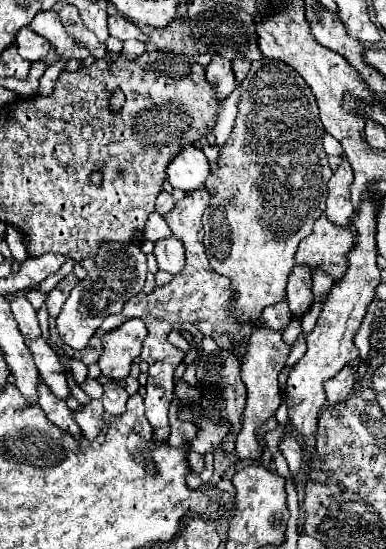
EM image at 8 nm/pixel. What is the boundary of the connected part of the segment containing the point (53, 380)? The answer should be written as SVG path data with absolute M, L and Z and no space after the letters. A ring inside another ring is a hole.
M37 338L33 342L27 342L33 358L35 358L35 366L39 370L39 376L41 380L49 386L49 390L61 398L61 400L67 400L71 390L67 386L67 376L65 376L65 368L61 366L57 354L53 352L53 348L43 340L43 338Z

